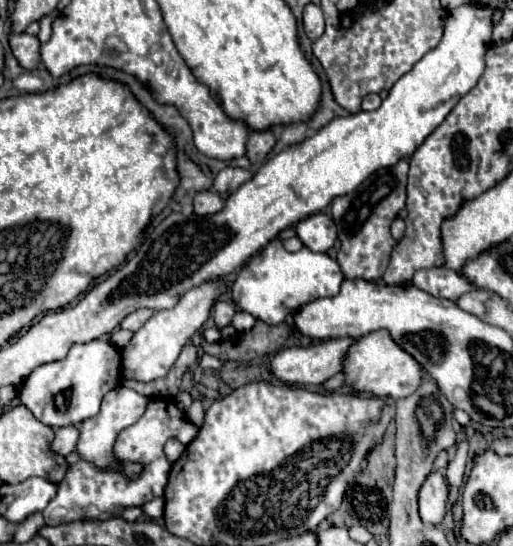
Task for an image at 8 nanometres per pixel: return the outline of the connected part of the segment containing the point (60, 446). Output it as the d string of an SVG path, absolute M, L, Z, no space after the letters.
M66 425L66 427L58 427L56 429L56 439L52 443L52 449L60 455L68 455L76 449L80 437L80 429L76 425Z

